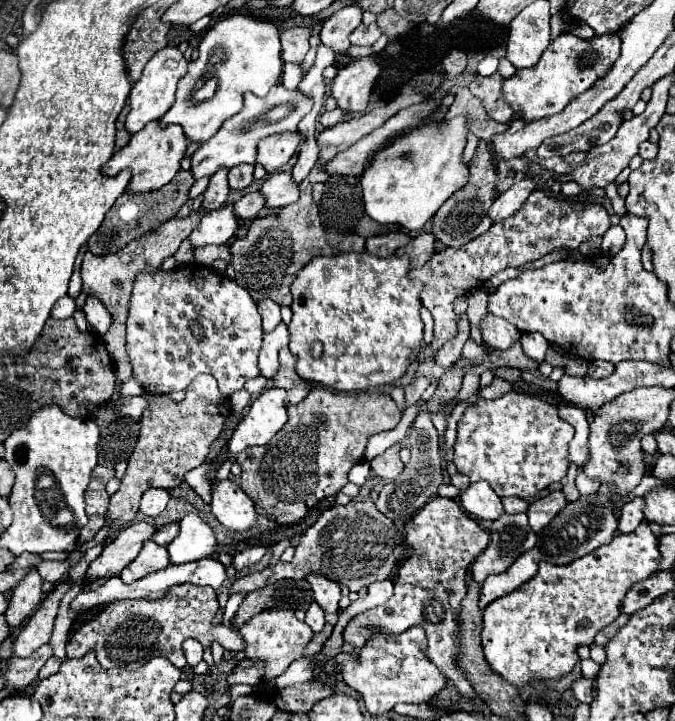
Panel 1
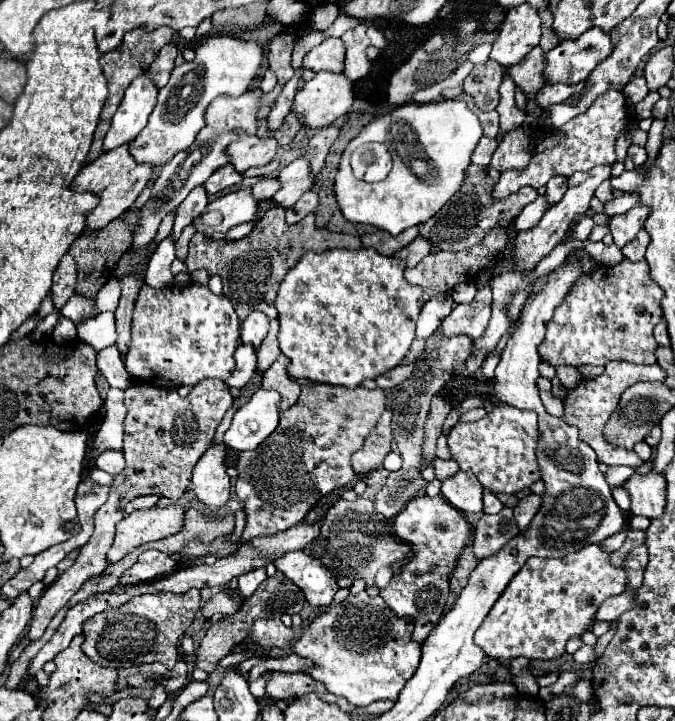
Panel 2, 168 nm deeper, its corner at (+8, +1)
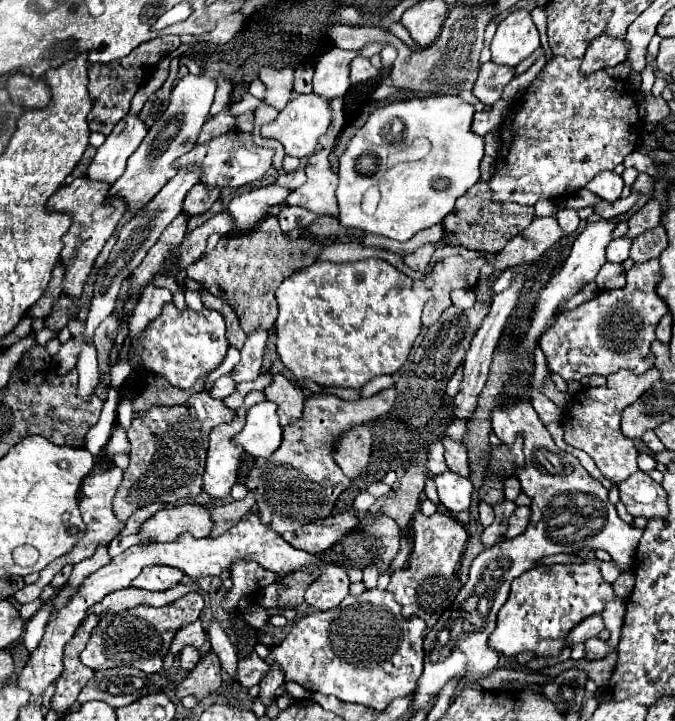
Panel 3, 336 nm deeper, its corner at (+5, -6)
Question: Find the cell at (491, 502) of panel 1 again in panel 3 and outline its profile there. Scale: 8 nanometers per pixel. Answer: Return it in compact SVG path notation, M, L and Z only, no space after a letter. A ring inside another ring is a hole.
M445 472L441 476L435 476L437 492L439 492L439 502L451 512L467 512L471 506L471 494L473 494L473 484L469 478L463 478L455 472Z

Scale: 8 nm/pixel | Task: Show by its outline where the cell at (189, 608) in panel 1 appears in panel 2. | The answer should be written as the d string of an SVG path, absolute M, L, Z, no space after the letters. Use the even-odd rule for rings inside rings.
M190 589L182 595L174 593L156 593L143 594L132 598L126 605L122 605L120 609L110 609L104 611L100 615L94 615L92 619L88 619L84 623L84 637L86 641L82 643L82 651L98 665L102 667L112 667L112 669L120 669L126 665L140 665L140 663L164 663L166 667L174 667L176 661L180 659L180 639L184 635L184 631L188 629L188 625L192 623L192 619L196 617L198 609L200 609L200 591L198 589Z

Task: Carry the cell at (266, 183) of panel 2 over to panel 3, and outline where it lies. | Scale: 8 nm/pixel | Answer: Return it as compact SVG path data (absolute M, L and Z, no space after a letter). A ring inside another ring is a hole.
M297 168L297 170L291 172L291 174L281 174L281 176L277 178L277 184L285 186L285 188L289 188L289 190L293 192L293 190L297 190L305 180L307 180L307 178L305 178L305 172L303 172L301 168Z

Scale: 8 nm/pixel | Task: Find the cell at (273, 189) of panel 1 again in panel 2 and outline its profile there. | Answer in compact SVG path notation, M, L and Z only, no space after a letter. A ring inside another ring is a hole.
M298 157L290 165L286 165L280 171L278 181L282 183L282 187L280 187L280 191L272 199L278 205L282 205L284 209L296 205L298 199L306 191L310 191L314 187L314 181L316 181L316 175L310 169L310 159L308 157Z

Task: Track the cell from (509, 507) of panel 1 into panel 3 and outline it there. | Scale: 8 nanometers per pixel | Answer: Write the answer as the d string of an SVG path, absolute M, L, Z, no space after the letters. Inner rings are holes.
M481 502L481 504L479 504L479 520L481 520L483 526L493 524L495 512L493 512L493 506L491 506L491 504L487 504L487 502Z

